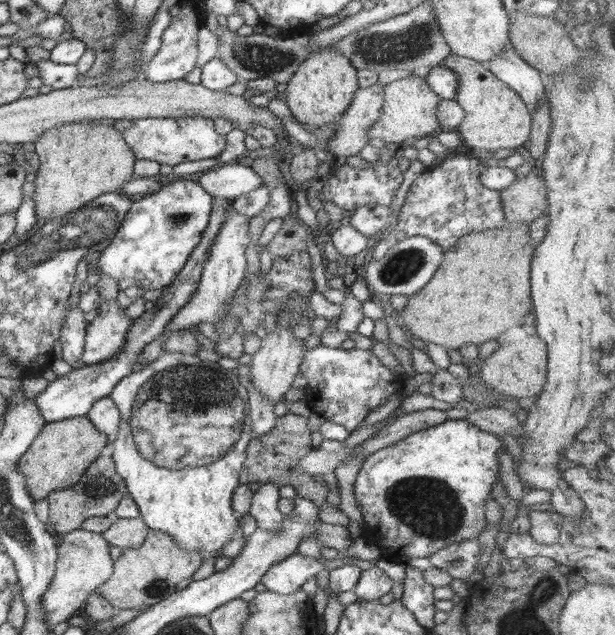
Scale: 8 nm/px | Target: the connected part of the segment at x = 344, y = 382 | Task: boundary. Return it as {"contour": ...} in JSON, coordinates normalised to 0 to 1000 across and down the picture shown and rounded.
{"contour":[[[520,543],[494,556],[488,589],[499,598],[498,636],[527,660],[574,680],[595,655],[624,636],[647,611],[647,587],[631,581],[603,550],[559,550]]]}

